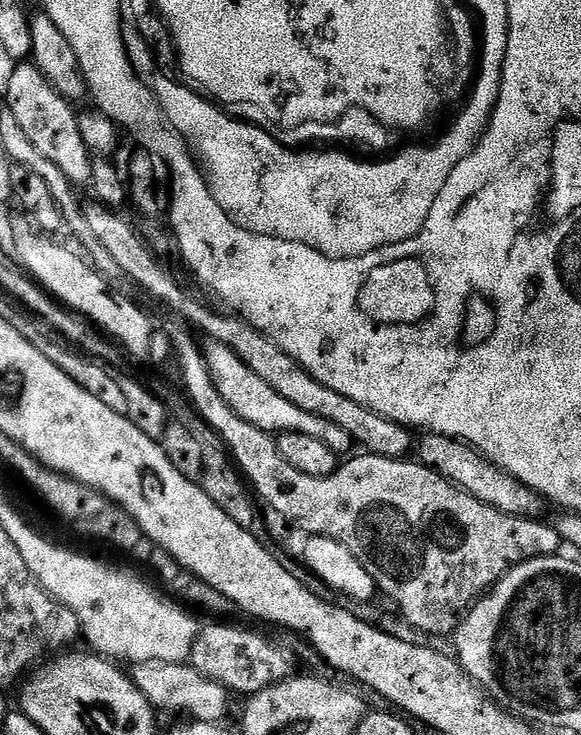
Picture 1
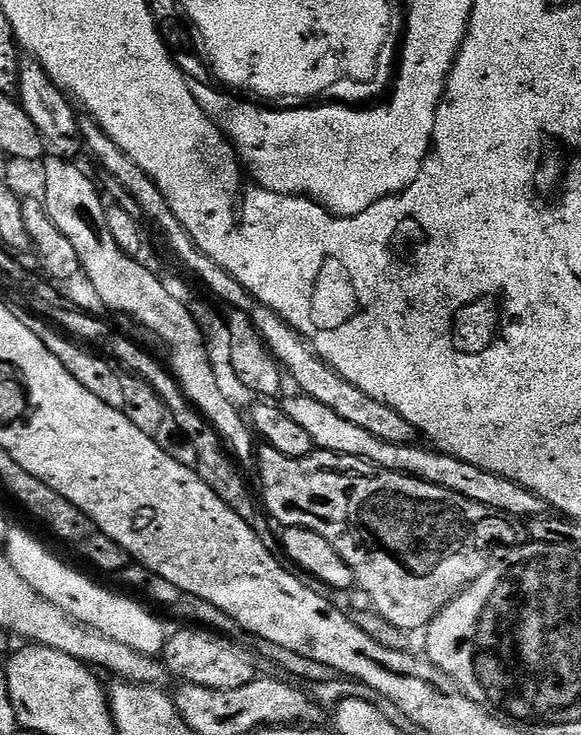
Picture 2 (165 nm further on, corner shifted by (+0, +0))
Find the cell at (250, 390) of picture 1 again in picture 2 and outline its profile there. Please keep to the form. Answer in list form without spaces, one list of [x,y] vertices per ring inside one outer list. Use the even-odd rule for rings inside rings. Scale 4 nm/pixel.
[[[303,394],[295,395],[290,397],[288,401],[283,401],[282,406],[286,410],[286,414],[290,414],[290,418],[294,418],[294,422],[298,422],[298,426],[306,429],[306,434],[310,434],[313,445],[319,451],[362,458],[371,464],[378,465],[379,468],[385,468],[391,472],[401,472],[407,476],[430,482],[434,486],[454,490],[454,494],[462,494],[462,498],[470,498],[470,502],[490,506],[494,510],[503,512],[505,516],[531,518],[545,515],[546,505],[541,496],[502,474],[482,470],[462,458],[452,456],[448,452],[441,452],[432,446],[425,446],[420,442],[410,444],[386,442],[385,439],[377,438],[375,434],[369,434],[368,431],[361,430],[359,426],[346,422],[346,418],[334,414],[334,410],[329,410],[325,404],[318,402],[315,398]]]

